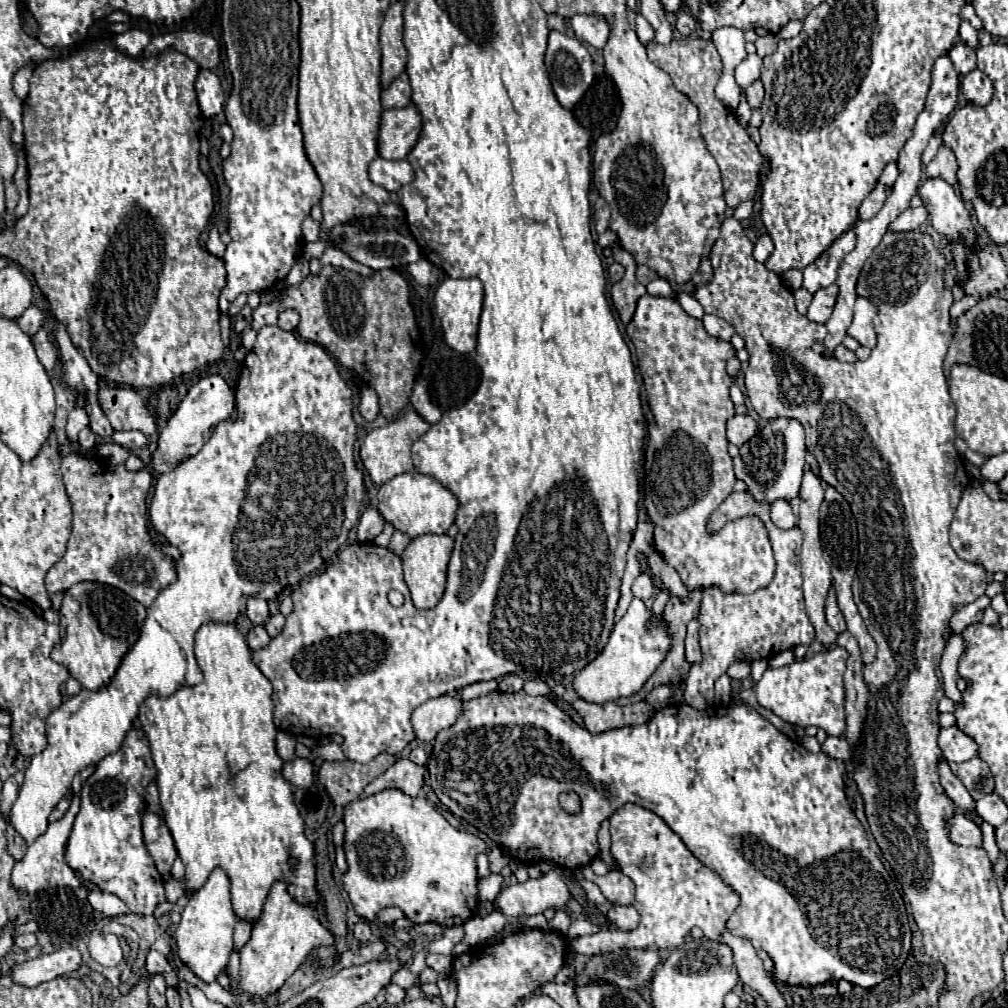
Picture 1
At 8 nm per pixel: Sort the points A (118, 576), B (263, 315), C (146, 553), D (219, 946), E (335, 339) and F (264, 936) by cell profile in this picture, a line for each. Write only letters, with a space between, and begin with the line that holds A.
A C
B E
D
F

